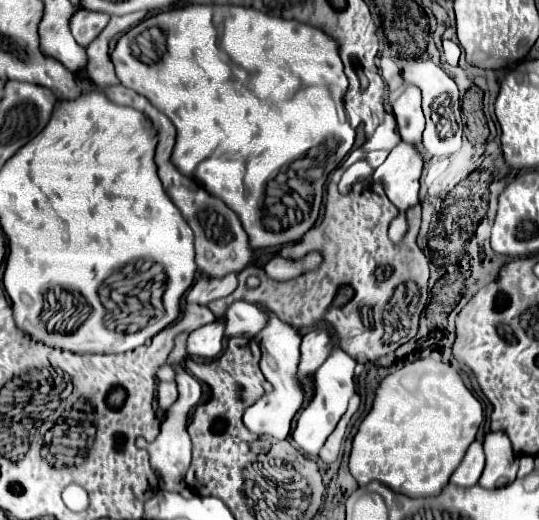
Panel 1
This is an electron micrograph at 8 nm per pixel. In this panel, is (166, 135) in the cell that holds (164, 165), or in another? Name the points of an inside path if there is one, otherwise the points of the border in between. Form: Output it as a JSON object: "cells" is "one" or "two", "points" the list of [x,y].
{"cells":"one","points":[[163,150]]}

